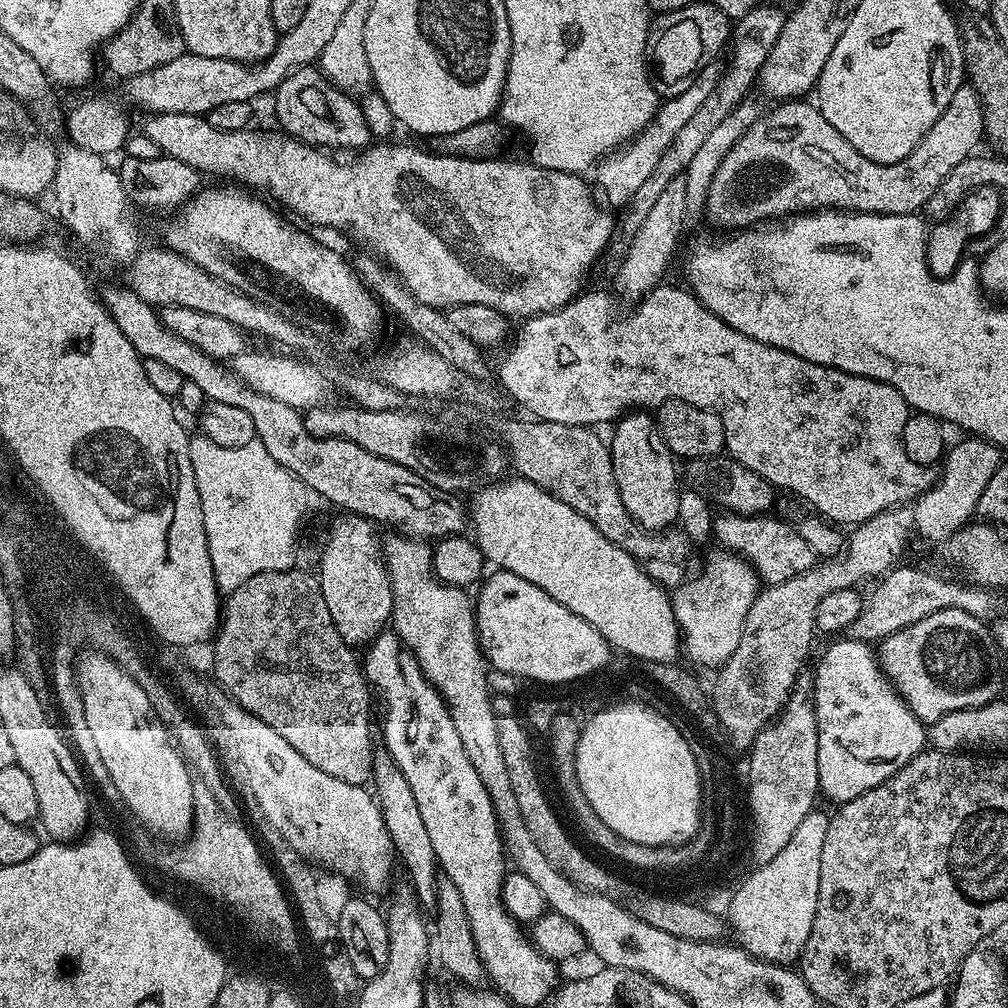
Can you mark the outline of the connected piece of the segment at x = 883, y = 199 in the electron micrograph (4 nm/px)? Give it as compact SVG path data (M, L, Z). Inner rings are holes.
M962 86L950 98L950 106L942 110L938 122L925 136L909 156L893 164L879 164L854 150L822 118L819 108L812 102L782 102L773 112L761 115L755 123L740 136L730 150L730 154L718 166L718 174L708 187L706 213L720 228L743 230L759 226L765 222L776 222L793 214L804 214L809 210L839 210L842 212L877 212L886 214L919 213L920 207L927 205L932 195L939 190L942 182L960 165L963 160L973 159L976 147L984 135L984 107L980 105L980 96L970 86Z

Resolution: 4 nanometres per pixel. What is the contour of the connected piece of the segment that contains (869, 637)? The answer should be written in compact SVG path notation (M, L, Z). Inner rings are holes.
M904 567L893 568L875 585L877 588L872 593L867 593L863 611L848 627L847 635L851 639L879 642L906 626L914 626L914 622L922 622L922 618L930 618L930 614L938 614L938 610L966 610L966 614L985 622L991 621L1001 611L999 591L959 579L947 580L928 568Z

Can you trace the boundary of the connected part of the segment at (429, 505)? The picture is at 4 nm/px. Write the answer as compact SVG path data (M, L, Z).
M108 288L102 292L102 303L106 311L118 322L118 330L130 338L130 346L144 360L163 362L178 370L178 374L190 383L194 383L204 392L205 401L226 402L226 406L238 406L246 410L254 421L256 440L266 446L270 458L278 466L286 466L308 487L309 493L329 500L336 510L343 510L353 516L363 516L377 525L389 524L399 535L414 540L435 542L448 536L459 536L466 528L466 508L459 504L459 499L449 493L440 492L430 487L424 479L398 462L378 458L370 450L362 450L354 442L343 438L318 438L306 430L301 409L286 406L286 402L277 402L258 394L236 374L227 363L210 358L198 346L178 338L174 330L166 330L161 313L153 305L147 304L131 289Z

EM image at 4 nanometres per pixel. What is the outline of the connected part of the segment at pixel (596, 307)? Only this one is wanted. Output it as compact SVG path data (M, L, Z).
M661 282L633 307L636 309L629 316L620 316L617 320L612 320L611 298L604 292L588 292L589 290L581 291L576 299L558 310L527 317L521 323L524 325L517 332L515 329L511 343L499 353L501 354L500 365L495 365L495 375L500 375L501 384L528 411L525 413L531 414L538 420L562 422L566 426L600 426L596 424L608 423L611 425L629 410L655 410L667 400L690 402L694 406L710 410L720 417L724 427L726 452L731 459L746 466L746 470L754 470L754 474L770 482L773 489L785 488L786 491L801 496L806 503L816 507L813 509L819 515L836 526L863 524L864 521L882 514L887 508L899 508L901 504L910 504L936 483L937 473L929 465L910 462L910 458L906 455L906 446L902 446L902 430L908 421L910 409L908 403L902 398L902 394L894 390L894 386L858 374L846 374L837 368L827 368L821 364L806 362L806 358L798 358L798 354L774 346L766 346L734 330L726 322L722 322L722 318L718 318L706 305L701 304L687 287L675 288L668 283Z

